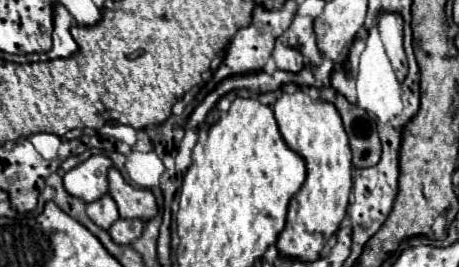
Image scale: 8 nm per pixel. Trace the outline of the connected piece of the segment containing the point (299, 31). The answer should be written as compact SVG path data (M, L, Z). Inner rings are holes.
M295 16L291 26L285 32L287 44L301 50L309 64L319 66L323 62L321 52L317 50L317 36L313 34L313 18L311 16Z

